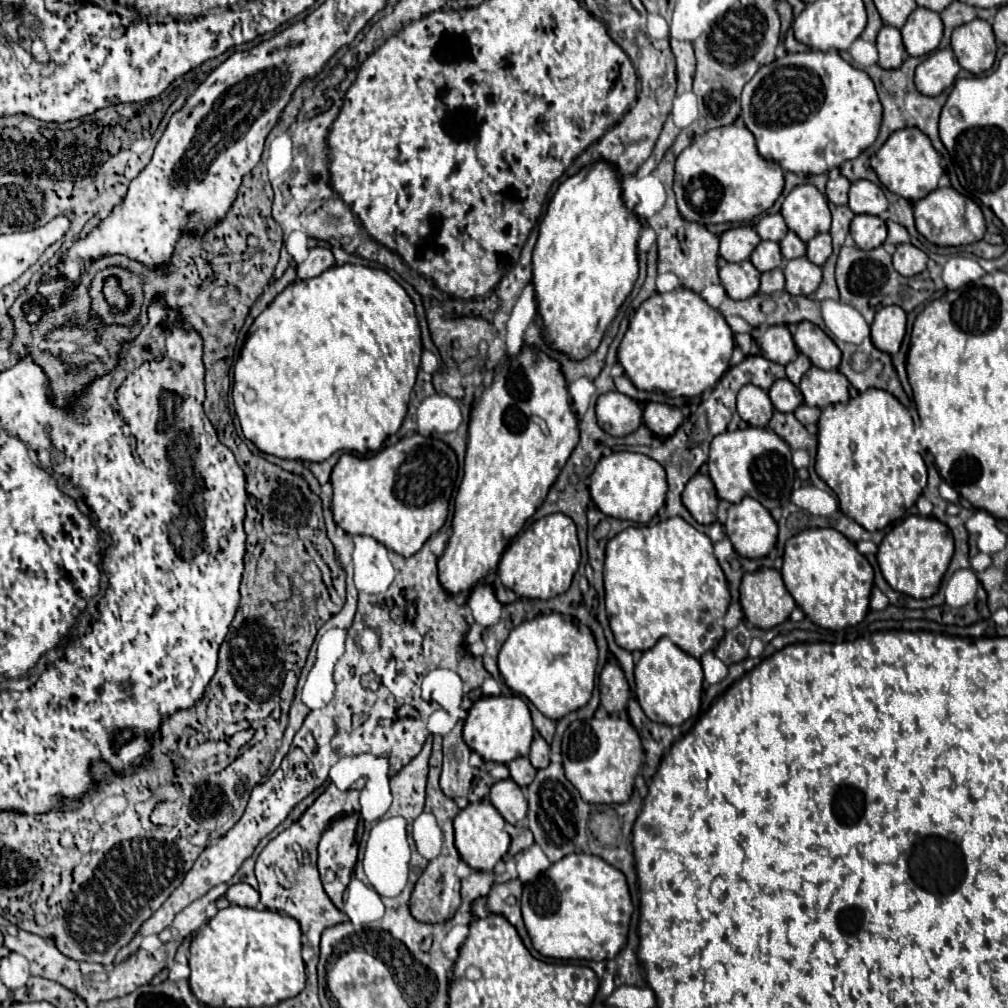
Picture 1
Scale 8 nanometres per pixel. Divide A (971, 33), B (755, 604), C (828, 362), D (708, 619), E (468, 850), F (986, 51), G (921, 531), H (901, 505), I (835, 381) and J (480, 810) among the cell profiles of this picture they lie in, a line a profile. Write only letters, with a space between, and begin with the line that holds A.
A F
B
C
D
E J
G
H
I

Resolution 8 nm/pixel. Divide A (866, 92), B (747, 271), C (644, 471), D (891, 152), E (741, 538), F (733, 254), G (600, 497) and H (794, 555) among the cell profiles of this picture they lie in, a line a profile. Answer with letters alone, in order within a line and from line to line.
A
B
C G
D
E
F
H

